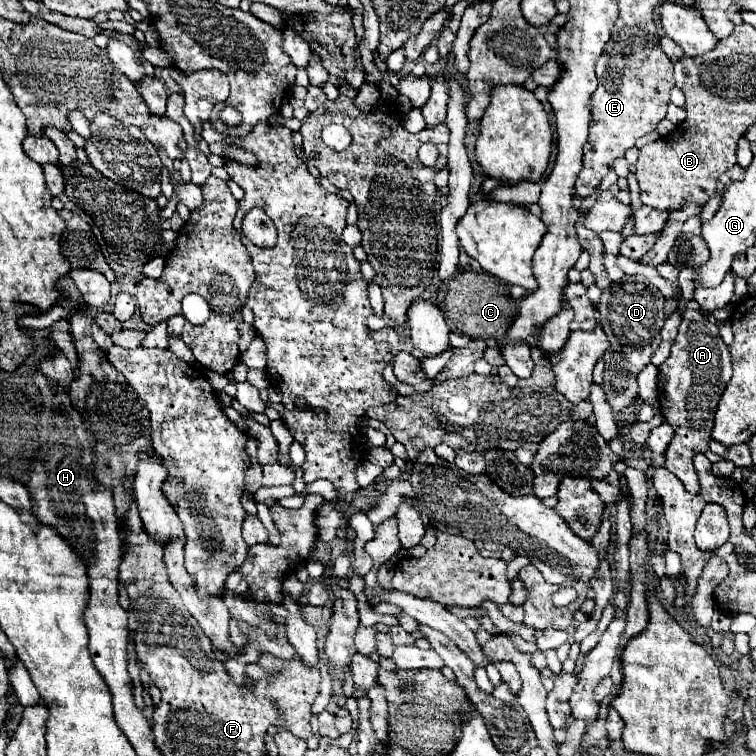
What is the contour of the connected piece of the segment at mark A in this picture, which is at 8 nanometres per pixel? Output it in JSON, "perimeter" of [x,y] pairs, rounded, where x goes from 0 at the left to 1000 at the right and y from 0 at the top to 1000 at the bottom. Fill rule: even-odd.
{"perimeter":[[[907,410],[902,429],[897,434],[897,444],[886,460],[886,471],[870,487],[870,521],[873,545],[881,553],[881,558],[894,569],[894,577],[889,579],[881,595],[881,619],[893,627],[913,653],[922,653],[926,648],[917,604],[923,598],[937,595],[944,545],[966,500],[966,466],[950,442],[950,431],[931,421],[926,413]]]}

